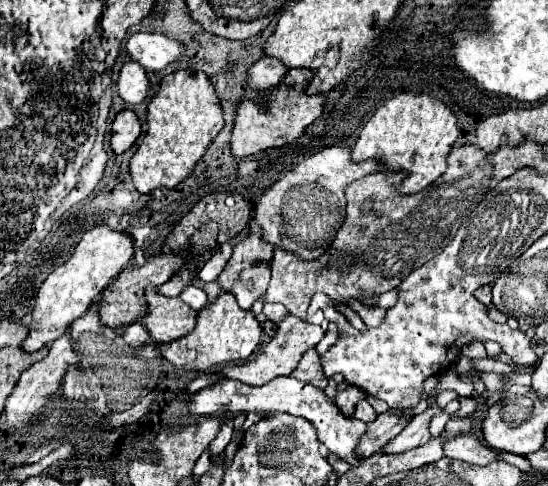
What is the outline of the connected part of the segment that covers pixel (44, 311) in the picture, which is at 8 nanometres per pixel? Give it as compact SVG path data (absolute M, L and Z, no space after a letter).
M96 226L90 232L86 232L76 246L72 258L58 266L48 278L46 284L38 290L34 312L32 312L32 322L28 324L28 338L22 342L24 352L36 352L42 346L58 340L64 336L70 328L70 324L80 318L98 298L98 294L122 272L122 268L130 262L134 254L134 244L132 240L122 234L114 232L108 226Z

